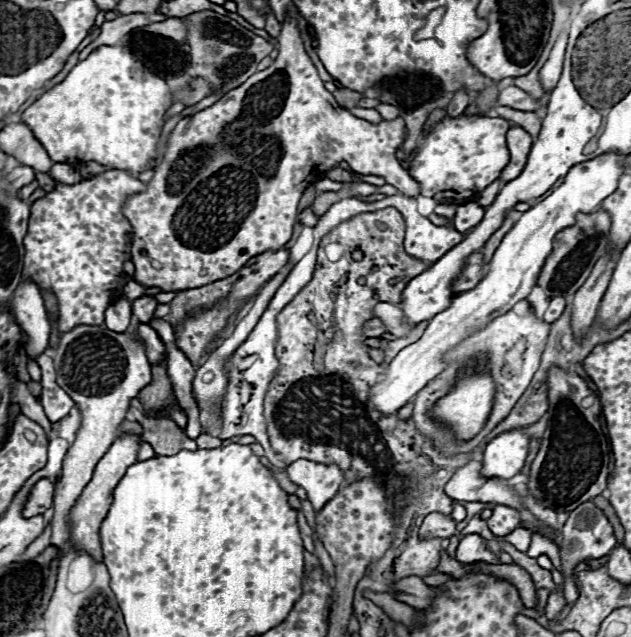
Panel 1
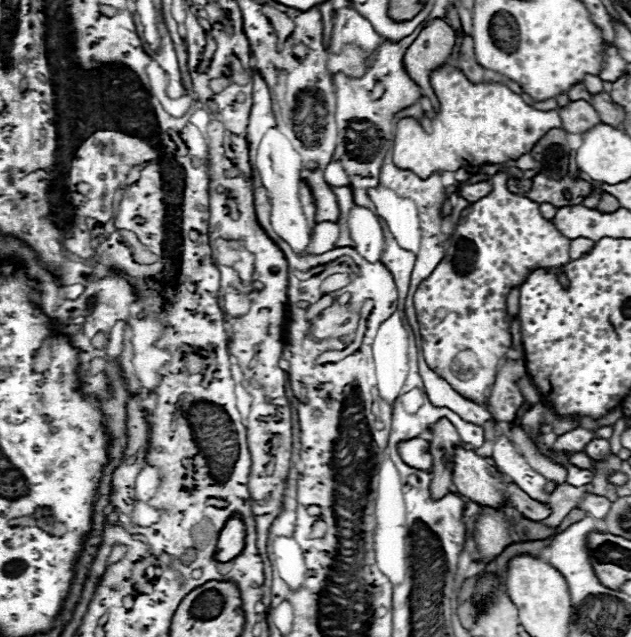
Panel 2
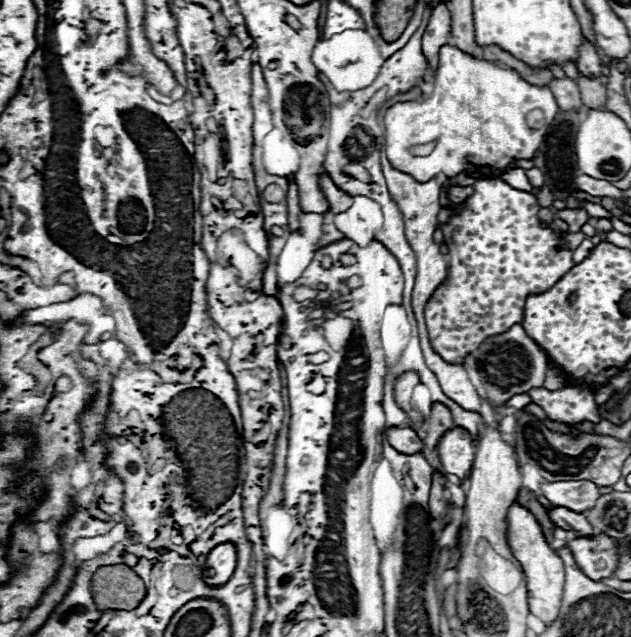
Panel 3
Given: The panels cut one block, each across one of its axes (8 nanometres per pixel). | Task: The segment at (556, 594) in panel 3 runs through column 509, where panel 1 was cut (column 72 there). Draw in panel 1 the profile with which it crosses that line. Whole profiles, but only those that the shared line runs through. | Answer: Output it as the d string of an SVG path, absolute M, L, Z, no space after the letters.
M134 432L120 434L114 440L114 444L110 446L110 450L96 464L92 480L88 482L88 486L84 488L82 496L78 498L74 510L70 512L70 518L72 518L72 536L70 536L70 542L76 548L86 550L98 562L102 560L102 546L100 546L100 524L102 524L102 518L106 518L106 510L110 508L112 492L114 492L114 486L118 484L118 478L122 478L122 474L126 472L126 466L130 466L130 462L136 462L138 450L140 450L142 442L144 440L138 434L134 434Z

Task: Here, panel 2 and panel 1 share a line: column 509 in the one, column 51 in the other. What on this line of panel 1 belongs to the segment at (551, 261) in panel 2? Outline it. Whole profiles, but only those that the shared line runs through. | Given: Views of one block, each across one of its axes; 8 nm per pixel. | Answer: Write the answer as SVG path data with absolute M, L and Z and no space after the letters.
M108 170L76 184L54 184L54 190L44 198L38 198L30 208L28 232L24 236L24 268L22 280L32 280L40 292L52 292L58 300L58 320L52 322L48 350L54 350L60 340L60 332L68 332L76 326L100 326L104 324L104 310L122 294L120 290L128 282L124 276L124 262L130 260L130 236L132 226L122 214L128 196L144 192L146 184L122 170Z

